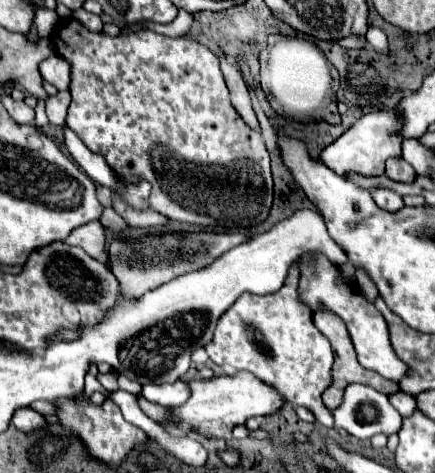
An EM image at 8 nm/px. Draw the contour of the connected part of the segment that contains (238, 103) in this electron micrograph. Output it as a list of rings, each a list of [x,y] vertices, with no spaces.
[[[221,60],[221,70],[223,70],[223,76],[225,76],[225,82],[229,86],[229,92],[231,92],[231,104],[233,108],[239,112],[239,116],[243,118],[243,122],[255,130],[259,130],[259,122],[257,122],[257,116],[251,108],[251,98],[249,98],[249,90],[245,86],[245,80],[239,72],[237,66]]]

